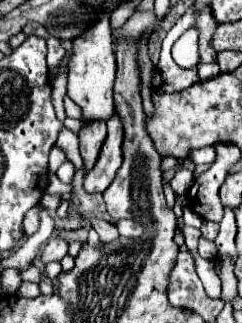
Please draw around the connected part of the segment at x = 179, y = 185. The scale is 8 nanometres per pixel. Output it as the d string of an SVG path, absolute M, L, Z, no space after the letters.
M178 169L174 173L174 193L176 195L184 195L190 189L192 179L194 179L194 175L192 175L190 169Z

